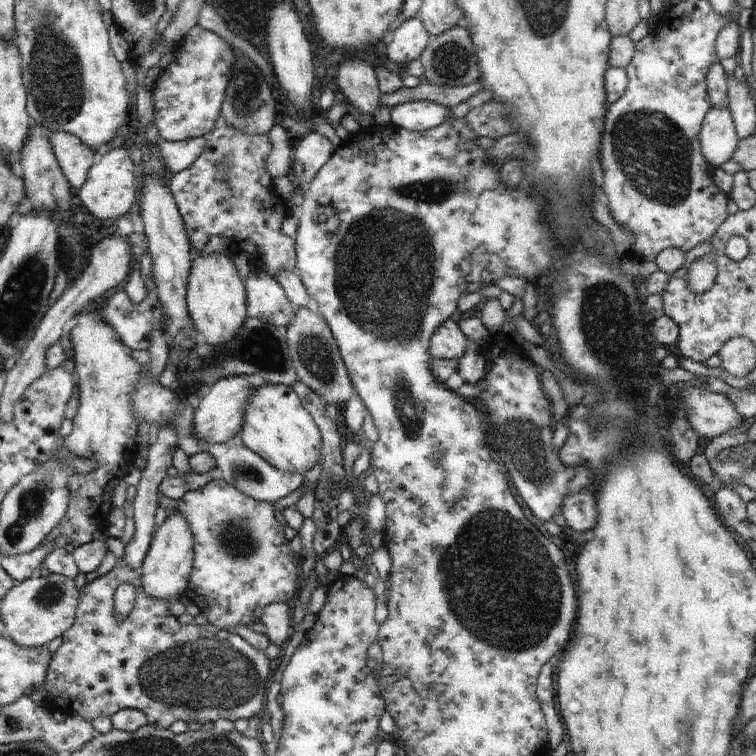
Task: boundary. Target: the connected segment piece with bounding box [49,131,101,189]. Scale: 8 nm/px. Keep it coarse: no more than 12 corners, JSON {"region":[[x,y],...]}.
{"region":[[50,131],[66,180],[80,189],[101,155],[72,133]]}

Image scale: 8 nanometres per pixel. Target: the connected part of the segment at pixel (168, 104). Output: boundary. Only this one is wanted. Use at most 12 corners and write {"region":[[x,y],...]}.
{"region":[[194,25],[151,90],[167,141],[216,128],[234,64]]}

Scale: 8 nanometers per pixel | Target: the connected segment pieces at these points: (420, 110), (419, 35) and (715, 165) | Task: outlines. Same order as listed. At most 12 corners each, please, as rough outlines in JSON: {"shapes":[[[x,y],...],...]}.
{"shapes":[[[432,101],[391,105],[392,124],[411,131],[436,128],[451,109]],[[408,19],[386,45],[397,65],[418,59],[430,36],[420,19]],[[711,106],[699,141],[712,169],[733,158],[740,140],[727,106]]]}

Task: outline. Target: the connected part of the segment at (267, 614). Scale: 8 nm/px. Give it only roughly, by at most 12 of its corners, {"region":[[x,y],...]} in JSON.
{"region":[[286,603],[265,606],[264,636],[281,648],[294,633]]}

